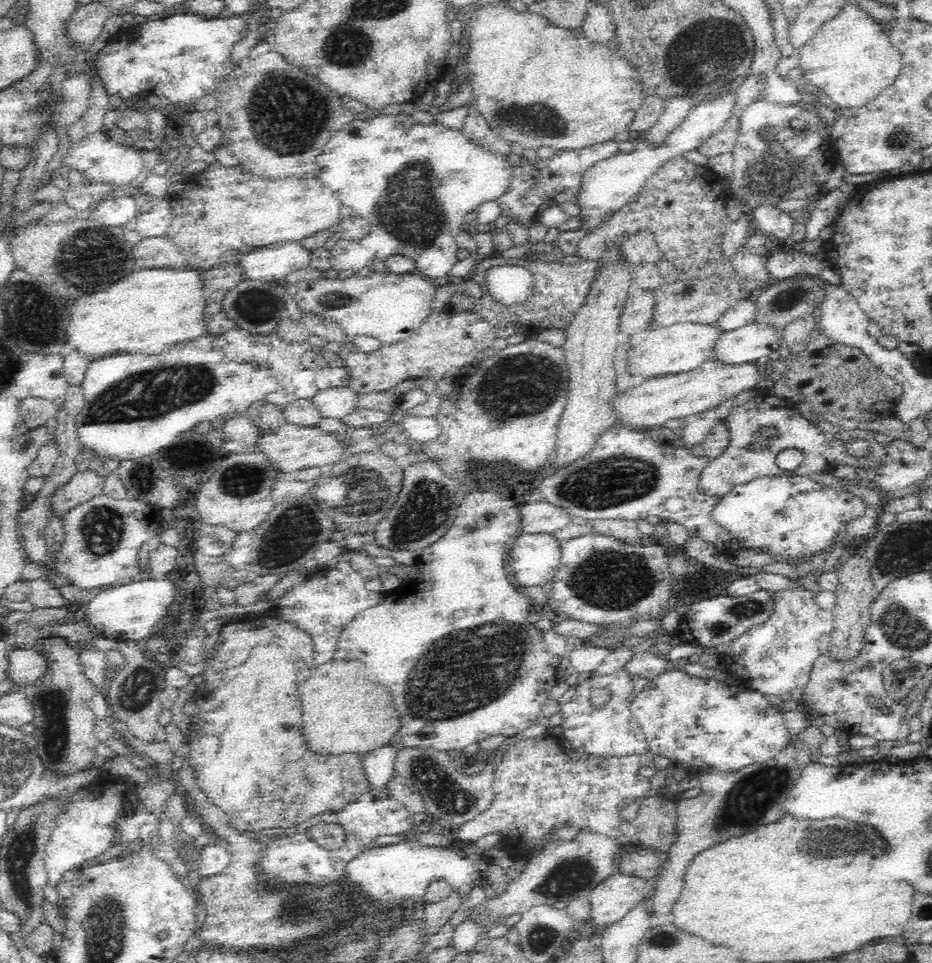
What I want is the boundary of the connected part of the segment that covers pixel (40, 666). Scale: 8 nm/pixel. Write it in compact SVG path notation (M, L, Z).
M11 647L8 653L7 676L17 685L29 685L46 670L45 658L36 650Z

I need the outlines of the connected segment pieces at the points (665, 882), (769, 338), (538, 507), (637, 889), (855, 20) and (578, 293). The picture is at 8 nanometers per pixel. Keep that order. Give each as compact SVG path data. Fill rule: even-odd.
M790 734L789 743L776 756L761 763L748 765L736 772L712 771L698 774L702 792L696 798L678 800L676 843L669 849L668 858L656 876L656 891L652 894L652 912L668 914L684 884L686 866L699 852L728 840L752 832L756 826L770 824L782 818L784 806L802 770L815 762L808 743Z
M748 324L733 332L720 333L712 348L712 361L726 367L754 363L776 352L782 340L782 331L766 324Z
M544 500L522 503L521 532L526 534L554 534L557 530L572 522L572 516L562 508Z
M615 872L600 882L589 894L590 922L598 929L618 922L630 909L644 900L644 879Z
M847 2L828 22L822 23L808 44L799 52L802 78L804 70L814 72L816 80L824 80L830 86L846 86L846 88L826 88L826 94L834 98L842 108L858 108L872 100L883 88L894 82L902 68L899 50L893 46L888 33L880 27L880 23L870 14L862 10L856 3Z
M494 253L488 258L478 260L473 267L472 278L482 286L485 296L478 298L474 302L473 310L480 313L482 317L491 324L492 327L498 324L515 324L520 331L529 334L531 331L542 331L543 329L558 328L563 329L568 323L574 320L575 312L584 302L586 293L594 280L595 272L598 270L597 260L586 260L578 264L565 264L559 262L546 262L546 260L536 260L536 258L504 258L504 256ZM512 265L527 268L533 276L533 287L531 288L530 300L525 303L514 303L506 305L496 301L488 287L486 287L486 272L492 267Z

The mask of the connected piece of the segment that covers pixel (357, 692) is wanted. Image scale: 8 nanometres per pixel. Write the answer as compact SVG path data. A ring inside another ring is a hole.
M332 660L318 666L298 688L298 698L302 704L302 732L306 746L320 756L354 752L364 757L375 748L390 745L399 731L400 722L390 692L366 682L366 666L362 662Z

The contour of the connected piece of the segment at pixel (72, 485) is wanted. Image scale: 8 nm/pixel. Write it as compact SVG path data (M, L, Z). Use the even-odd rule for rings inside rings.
M81 469L51 498L51 517L62 519L72 508L104 495L103 479L94 471Z

